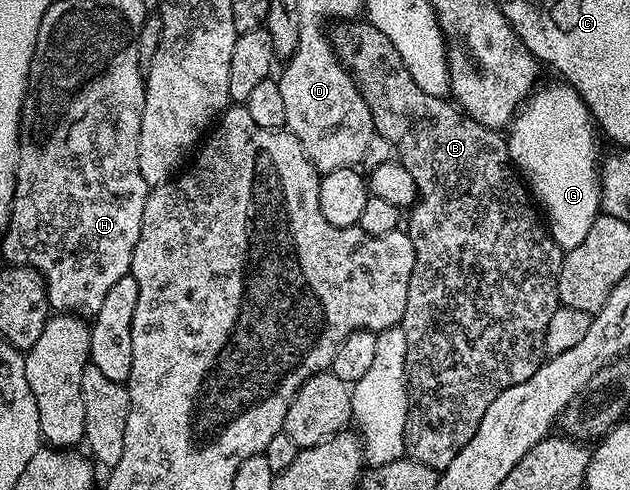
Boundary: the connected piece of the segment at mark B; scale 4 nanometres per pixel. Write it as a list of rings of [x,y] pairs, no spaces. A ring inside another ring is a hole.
[[[355,19],[350,21],[339,21],[336,29],[330,30],[331,45],[335,54],[339,56],[355,81],[355,86],[361,91],[365,103],[369,107],[369,115],[373,115],[375,132],[380,137],[389,139],[389,143],[395,145],[397,160],[408,169],[409,175],[418,189],[418,200],[410,207],[411,218],[406,218],[405,231],[413,243],[415,262],[413,263],[413,275],[409,275],[409,295],[405,295],[405,315],[401,322],[405,331],[405,375],[407,376],[407,395],[409,404],[407,406],[407,426],[403,443],[406,456],[412,461],[420,461],[429,467],[442,471],[457,459],[457,451],[473,439],[473,431],[481,423],[481,415],[509,387],[517,383],[525,383],[529,375],[544,360],[545,350],[543,340],[545,339],[545,327],[549,327],[549,319],[553,319],[553,311],[561,308],[559,304],[559,272],[563,266],[564,250],[559,244],[552,240],[544,222],[540,220],[537,213],[527,213],[527,205],[519,205],[519,193],[507,193],[507,189],[515,189],[516,181],[511,177],[516,174],[508,156],[507,142],[496,130],[477,123],[466,113],[460,111],[450,100],[425,95],[417,83],[413,83],[413,75],[409,75],[409,67],[401,63],[401,55],[397,55],[397,47],[389,43],[389,35],[381,35],[377,27],[373,27],[366,19]]]

